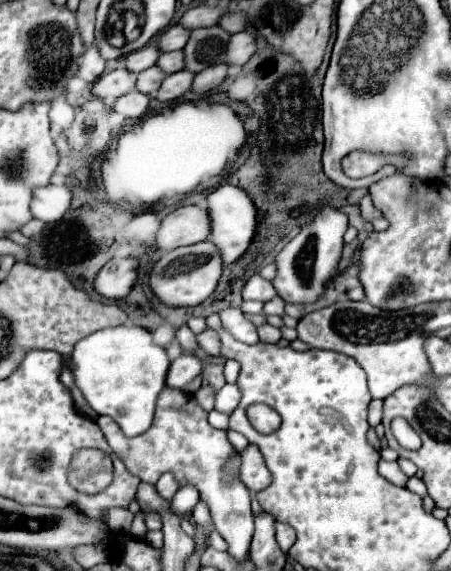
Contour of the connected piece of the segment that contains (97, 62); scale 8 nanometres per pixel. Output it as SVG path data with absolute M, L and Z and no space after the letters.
M97 47L93 49L87 49L83 55L81 55L81 65L79 65L79 71L77 71L77 77L89 81L89 83L95 83L105 71L105 59L99 55Z

